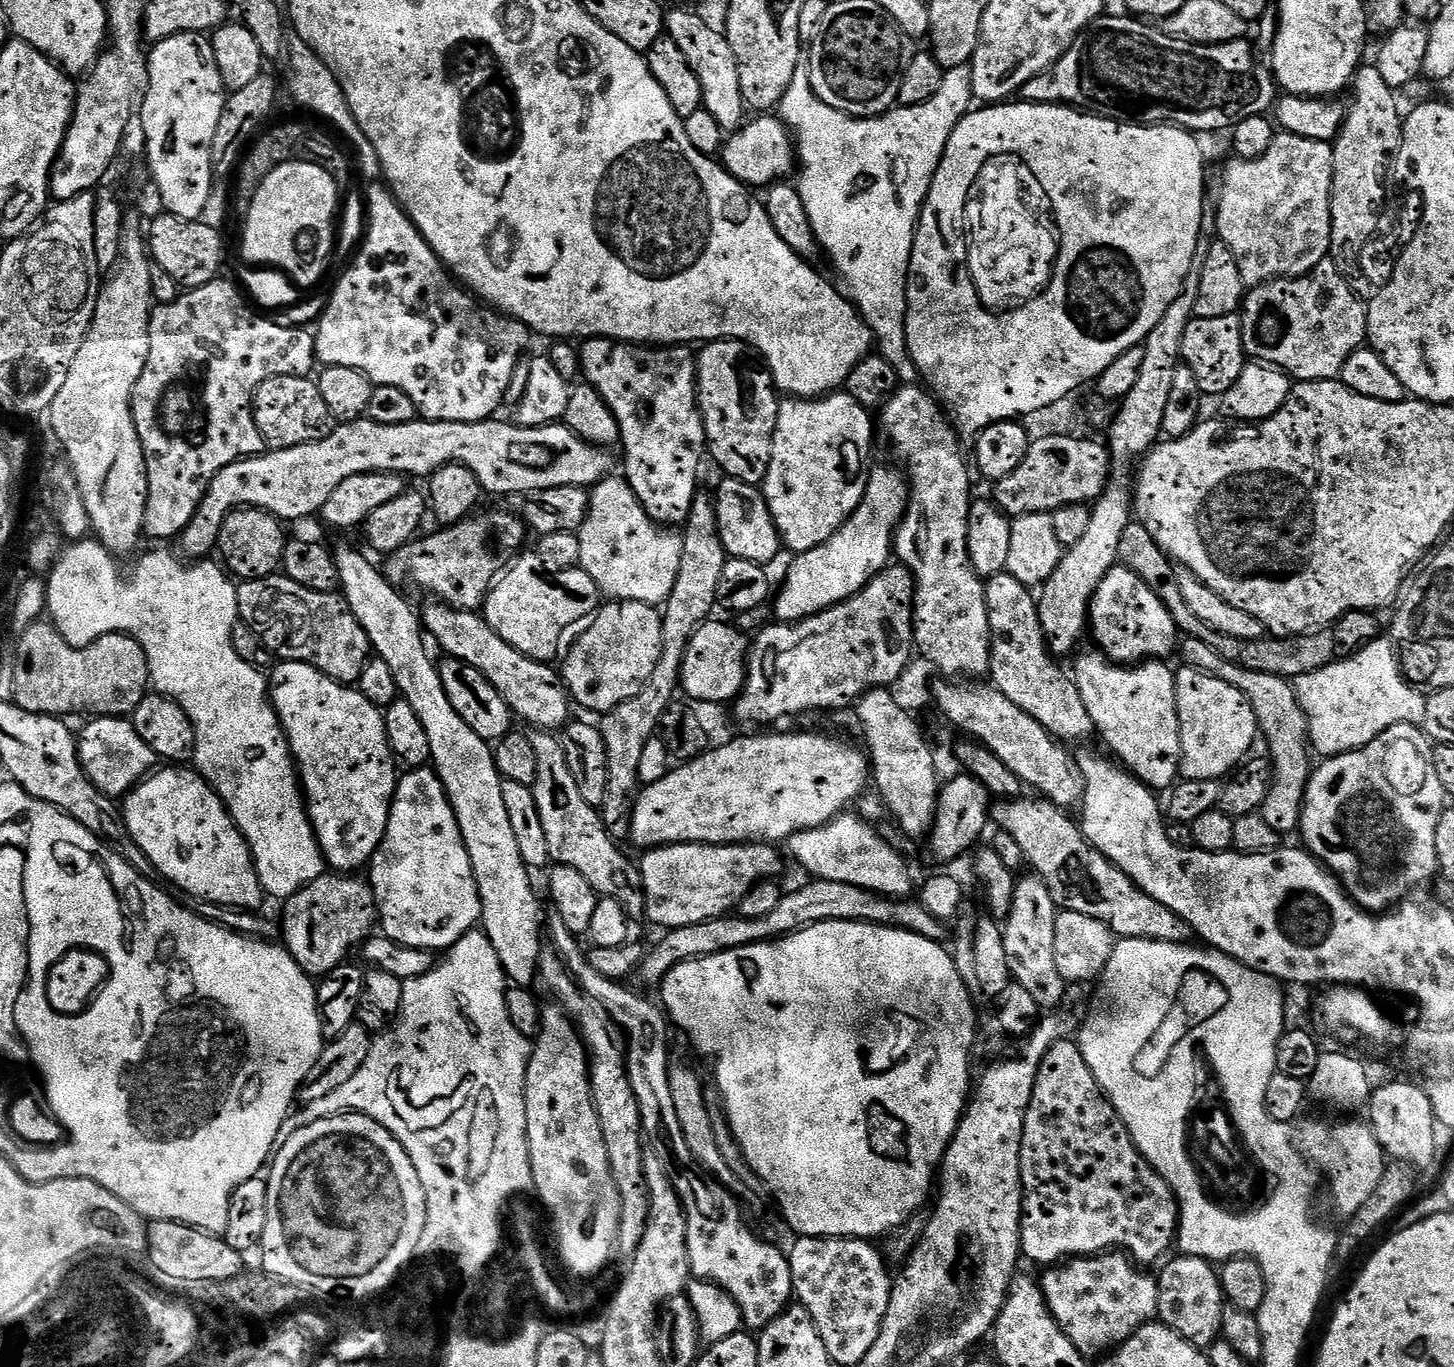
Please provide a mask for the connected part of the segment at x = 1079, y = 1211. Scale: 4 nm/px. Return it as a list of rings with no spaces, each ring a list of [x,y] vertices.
[[[1061,1038],[1046,1050],[1042,1058],[1042,1066],[1038,1066],[1038,1078],[1034,1082],[1034,1090],[1030,1094],[1028,1109],[1024,1112],[1024,1133],[1020,1143],[1020,1177],[1024,1187],[1024,1213],[1020,1223],[1020,1250],[1025,1261],[1033,1260],[1036,1264],[1048,1264],[1044,1266],[1060,1266],[1073,1258],[1091,1258],[1101,1254],[1111,1253],[1113,1250],[1126,1250],[1137,1265],[1148,1266],[1155,1260],[1163,1261],[1171,1248],[1174,1248],[1174,1241],[1178,1236],[1180,1226],[1180,1203],[1172,1192],[1171,1186],[1150,1166],[1146,1157],[1136,1149],[1132,1141],[1132,1135],[1126,1130],[1122,1118],[1114,1110],[1114,1106],[1108,1101],[1104,1091],[1098,1086],[1090,1066],[1086,1066],[1086,1058],[1082,1054],[1079,1043],[1075,1039],[1067,1040]]]

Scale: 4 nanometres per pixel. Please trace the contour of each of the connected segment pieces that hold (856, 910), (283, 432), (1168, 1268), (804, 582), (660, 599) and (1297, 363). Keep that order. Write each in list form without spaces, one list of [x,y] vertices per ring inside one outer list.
[[[809,879],[809,884],[798,890],[788,891],[780,898],[773,913],[766,918],[742,919],[739,916],[720,917],[705,923],[691,924],[667,931],[653,949],[646,953],[640,967],[643,982],[653,988],[663,983],[666,974],[682,961],[698,957],[712,956],[728,949],[743,945],[760,943],[764,940],[777,939],[792,932],[799,932],[822,922],[858,922],[859,924],[882,924],[890,928],[904,928],[927,940],[943,941],[945,921],[930,914],[915,899],[892,899],[880,896],[868,889],[846,885],[844,882]]]
[[[275,376],[257,386],[252,395],[252,418],[269,449],[313,444],[331,434],[338,422],[330,414],[315,379],[308,376]]]
[[[1178,1256],[1178,1259],[1167,1264],[1163,1265],[1165,1268],[1157,1279],[1160,1292],[1157,1317],[1184,1340],[1206,1350],[1219,1339],[1221,1316],[1226,1307],[1219,1275],[1209,1261],[1196,1256]]]
[[[876,468],[867,473],[866,483],[864,485],[864,495],[859,504],[857,504],[854,511],[852,511],[852,516],[849,518],[847,522],[845,522],[840,529],[836,531],[832,537],[829,538],[826,542],[822,542],[822,546],[814,546],[814,550],[806,550],[805,552],[799,553],[795,557],[796,560],[792,565],[788,568],[788,577],[784,580],[784,585],[780,588],[780,593],[775,593],[774,596],[774,604],[776,600],[776,612],[774,608],[774,616],[777,621],[780,622],[795,622],[797,620],[805,620],[806,618],[810,618],[814,614],[818,614],[819,612],[825,612],[828,608],[833,608],[835,604],[841,604],[843,600],[848,600],[852,595],[856,592],[859,592],[861,588],[864,587],[868,581],[874,579],[875,576],[878,575],[880,571],[884,568],[889,567],[890,557],[894,552],[894,537],[896,535],[896,528],[900,525],[900,519],[904,516],[904,509],[908,506],[908,490],[909,487],[906,483],[905,477],[903,475],[900,476],[895,472],[892,468]]]
[[[613,474],[591,489],[588,516],[578,529],[580,537],[579,567],[594,578],[605,597],[633,600],[653,606],[663,605],[678,578],[682,542],[677,533],[662,530],[646,514],[628,481]]]
[[[1326,259],[1306,276],[1255,285],[1238,313],[1245,353],[1253,361],[1287,372],[1296,382],[1337,379],[1346,358],[1368,338],[1365,301],[1360,301],[1348,284],[1331,259]]]

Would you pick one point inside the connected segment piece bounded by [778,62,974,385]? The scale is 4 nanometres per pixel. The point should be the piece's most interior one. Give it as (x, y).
(864, 180)

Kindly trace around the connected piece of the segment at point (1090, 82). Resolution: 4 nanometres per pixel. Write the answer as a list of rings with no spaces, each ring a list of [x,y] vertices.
[[[1105,14],[1092,21],[1058,62],[1024,84],[1018,93],[1019,99],[1029,104],[1063,104],[1130,124],[1171,124],[1196,134],[1231,129],[1242,119],[1265,115],[1277,103],[1278,85],[1272,69],[1267,63],[1260,64],[1257,49],[1247,39],[1225,44],[1194,44],[1191,40],[1167,36],[1143,19],[1123,15]]]

